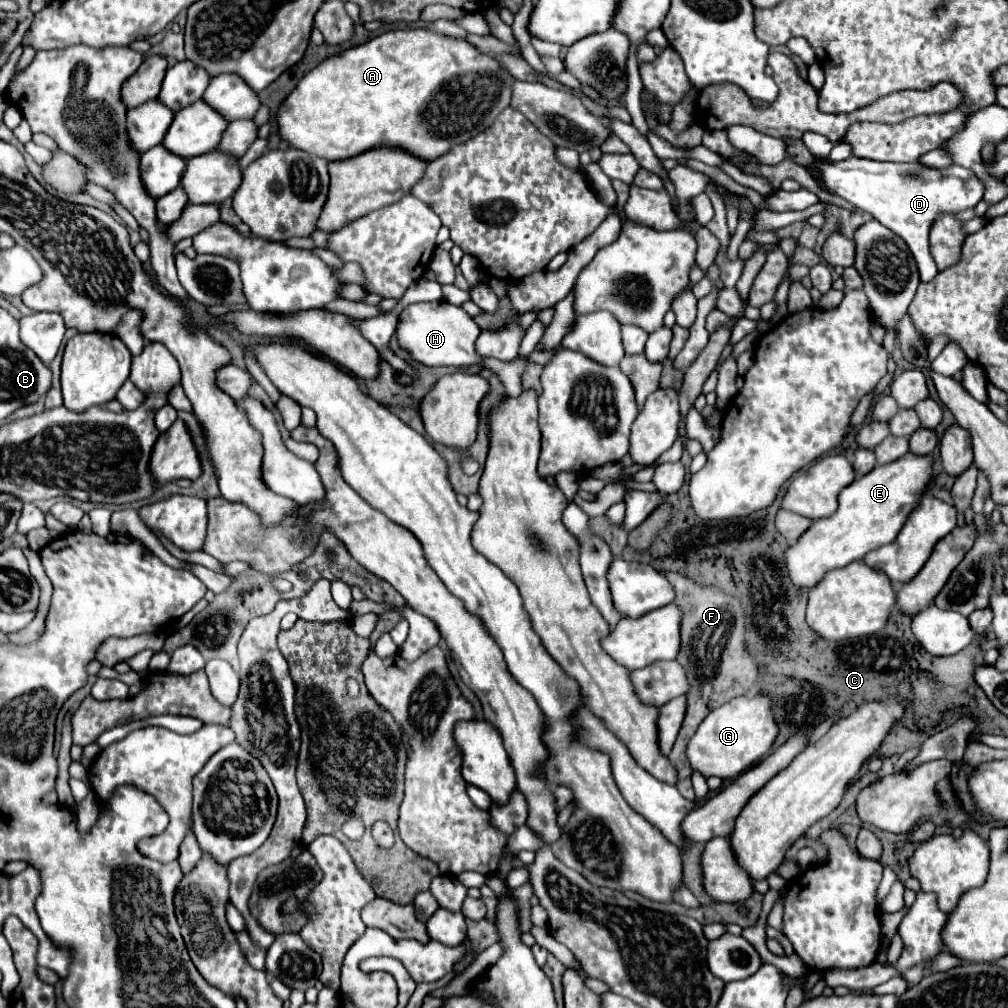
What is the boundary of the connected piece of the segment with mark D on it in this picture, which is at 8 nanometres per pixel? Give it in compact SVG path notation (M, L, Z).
M796 140L796 144L788 144L788 158L792 158L796 164L802 164L806 168L818 166L822 170L826 186L834 194L852 202L858 210L868 212L880 224L884 224L894 234L904 238L918 262L922 282L930 282L938 274L928 244L930 226L944 214L960 214L968 208L974 208L984 196L984 182L978 176L974 176L972 170L962 168L958 164L950 164L948 168L938 170L938 168L928 168L920 162L896 164L896 162L872 162L860 158L828 162L826 158L812 156L808 148L804 148L802 140Z

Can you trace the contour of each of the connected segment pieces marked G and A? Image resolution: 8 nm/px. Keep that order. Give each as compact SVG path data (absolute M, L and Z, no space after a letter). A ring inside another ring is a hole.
M756 694L752 698L736 696L734 700L728 700L724 706L712 710L702 720L696 734L688 742L686 754L688 754L688 760L692 764L692 770L702 772L704 776L736 778L738 774L742 774L744 770L748 770L750 766L754 766L756 762L760 762L768 754L768 750L772 748L776 736L778 736L778 724L776 724L776 716L774 716L774 710L772 710L772 696L768 696L768 694Z
M410 28L410 30L390 30L384 32L382 36L362 44L362 46L354 46L350 50L346 50L340 56L332 56L328 60L324 60L318 68L314 68L312 72L308 72L298 86L292 90L292 94L284 100L284 104L278 110L278 126L280 126L280 134L284 140L290 142L292 148L300 148L304 152L312 152L314 156L322 156L328 162L332 160L344 160L344 158L352 158L358 156L374 146L380 144L388 144L388 146L400 146L416 156L420 156L426 162L436 160L438 156L442 156L444 152L448 152L448 148L452 148L454 144L460 144L464 140L470 140L472 136L480 134L484 128L492 126L496 116L510 104L512 98L512 84L514 84L514 76L510 76L496 58L482 54L476 46L472 46L468 40L460 40L460 38L450 38L426 28Z

